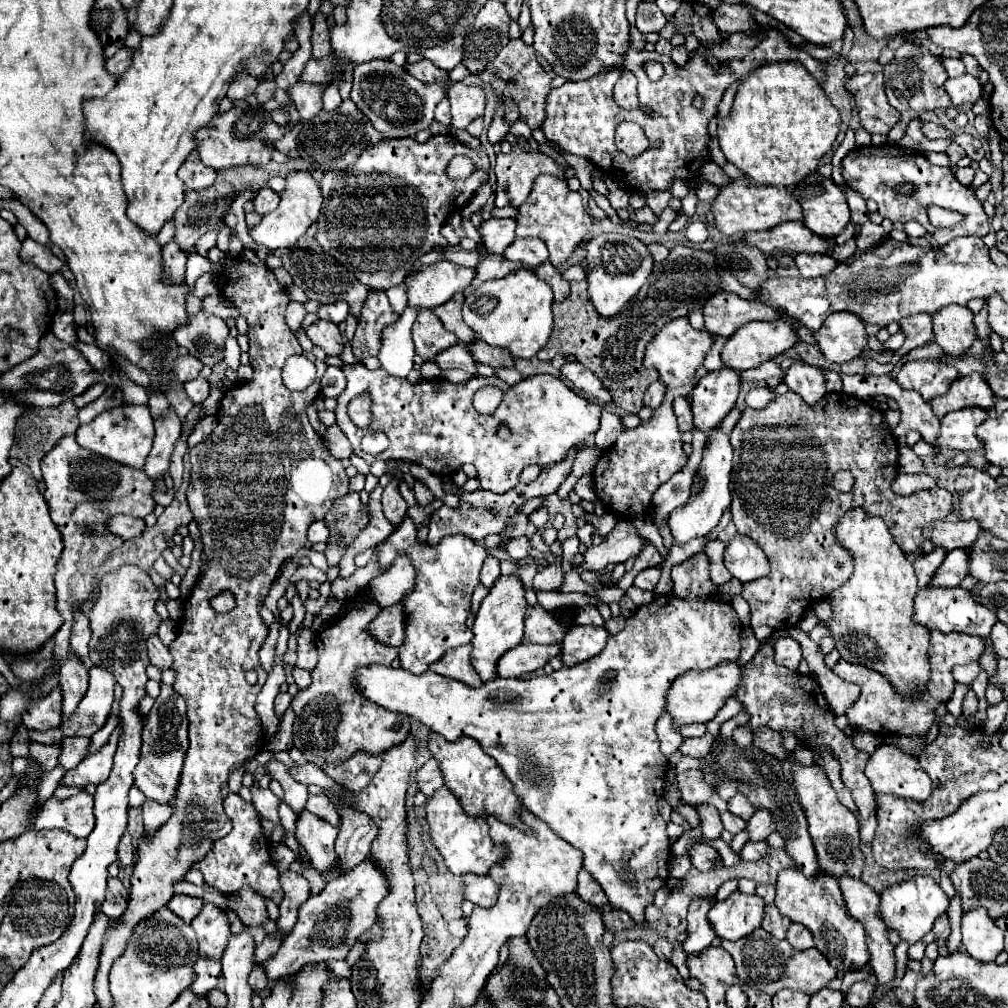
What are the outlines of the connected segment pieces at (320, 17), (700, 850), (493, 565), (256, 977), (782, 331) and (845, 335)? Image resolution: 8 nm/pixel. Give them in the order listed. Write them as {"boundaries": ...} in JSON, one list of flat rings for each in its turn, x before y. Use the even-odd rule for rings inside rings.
{"boundaries":[[[319,11,313,21,313,57,329,57,331,55,331,43,329,43,329,25,325,21,325,15]],[[697,843,689,849,689,859,691,859,691,865,697,867,699,871,711,871,715,859,719,859,719,853,709,845]],[[497,557,485,559,483,569,481,569,481,583,487,585,487,587,493,587,493,583,497,581,499,575,501,575,501,573,499,573,499,559,497,559]],[[255,965,251,975,249,975,249,985,253,987,253,991,261,991,265,985,267,985,267,975,265,975,265,969,263,965]],[[777,317,775,321,751,321,747,325,743,325,733,337,727,339,727,343,721,351,721,361,727,367,733,367,737,371,745,371,751,367,759,367,761,363,765,363,781,353,787,353,797,343,799,343,799,337,797,337,793,325,781,317]],[[845,311,829,315,813,337,825,359,833,363,851,361,867,347,865,323,857,315]]]}

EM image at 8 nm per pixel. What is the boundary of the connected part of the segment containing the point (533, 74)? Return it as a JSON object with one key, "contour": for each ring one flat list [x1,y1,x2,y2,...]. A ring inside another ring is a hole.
{"contour":[[513,39,507,47,501,49,501,53,497,53,497,57,487,65,487,69,479,73,479,77,493,87,493,93,499,99,497,115,495,115,495,119,489,125,489,131,487,131,487,137,489,137,489,141,493,145,499,143,507,135,507,131,509,131,509,123,503,119,503,97,505,95,511,97,519,105,521,121,531,125,531,129,541,127,541,123,545,121,545,99,547,99,547,95,551,91,551,79,543,71,543,67,539,65,533,47,525,45,521,39]]}

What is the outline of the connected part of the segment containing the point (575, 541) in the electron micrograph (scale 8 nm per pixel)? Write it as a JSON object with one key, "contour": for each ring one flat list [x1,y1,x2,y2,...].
{"contour":[[569,537,569,539,563,541,563,569,565,569,565,573,571,571,571,565,569,563,575,557,577,547,579,547,579,537]]}

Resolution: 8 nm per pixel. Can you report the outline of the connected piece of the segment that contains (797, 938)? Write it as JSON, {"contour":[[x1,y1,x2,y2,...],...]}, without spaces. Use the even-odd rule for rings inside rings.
{"contour":[[791,923,791,927,787,929,787,937,785,937,795,949,811,949,813,947,813,935,809,933,809,929,805,929,799,923]]}

